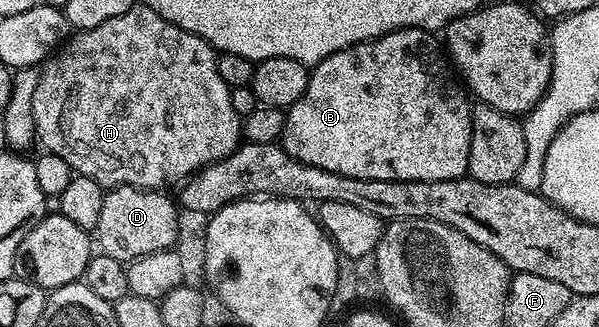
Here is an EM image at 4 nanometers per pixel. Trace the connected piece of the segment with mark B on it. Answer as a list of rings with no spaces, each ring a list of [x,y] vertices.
[[[401,28],[395,32],[378,36],[375,40],[365,40],[362,44],[353,44],[350,48],[333,52],[331,56],[324,58],[319,64],[313,65],[310,81],[304,90],[304,94],[286,112],[286,125],[282,131],[280,146],[289,156],[299,160],[301,164],[320,166],[320,170],[332,170],[336,174],[344,174],[361,180],[367,180],[368,178],[384,178],[385,180],[461,180],[468,173],[471,111],[471,97],[468,95],[467,89],[460,83],[439,37],[435,33],[425,32],[423,28]]]

